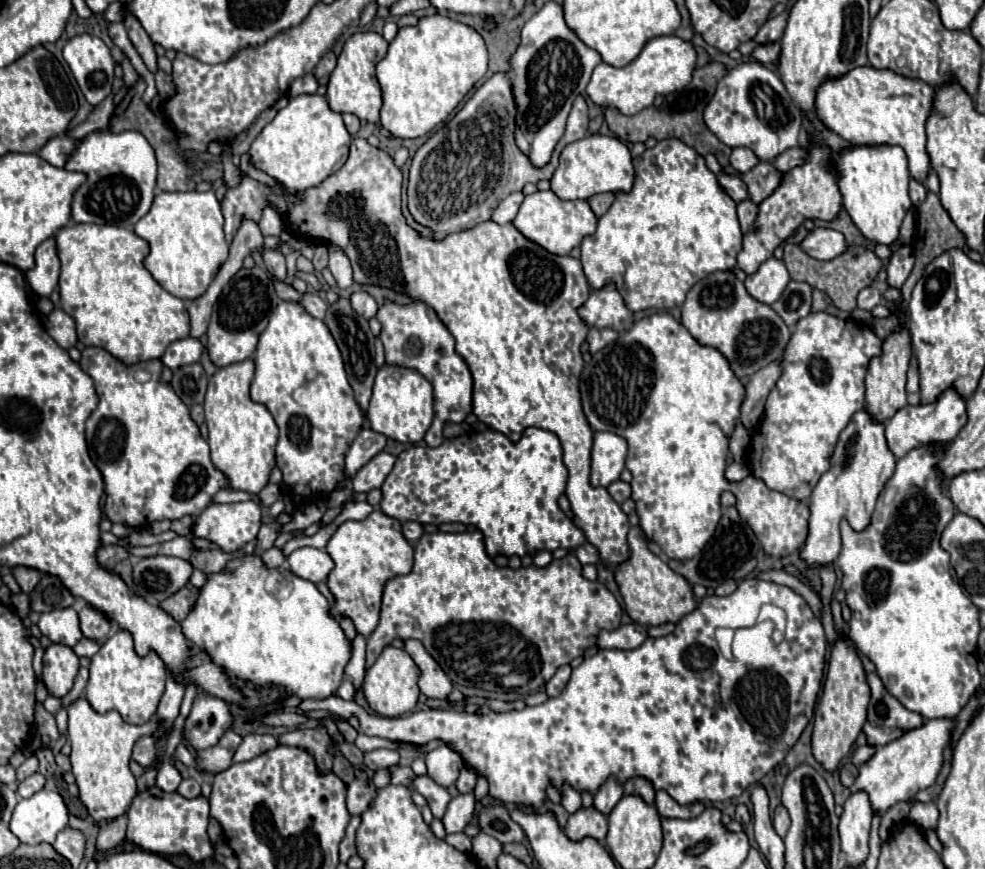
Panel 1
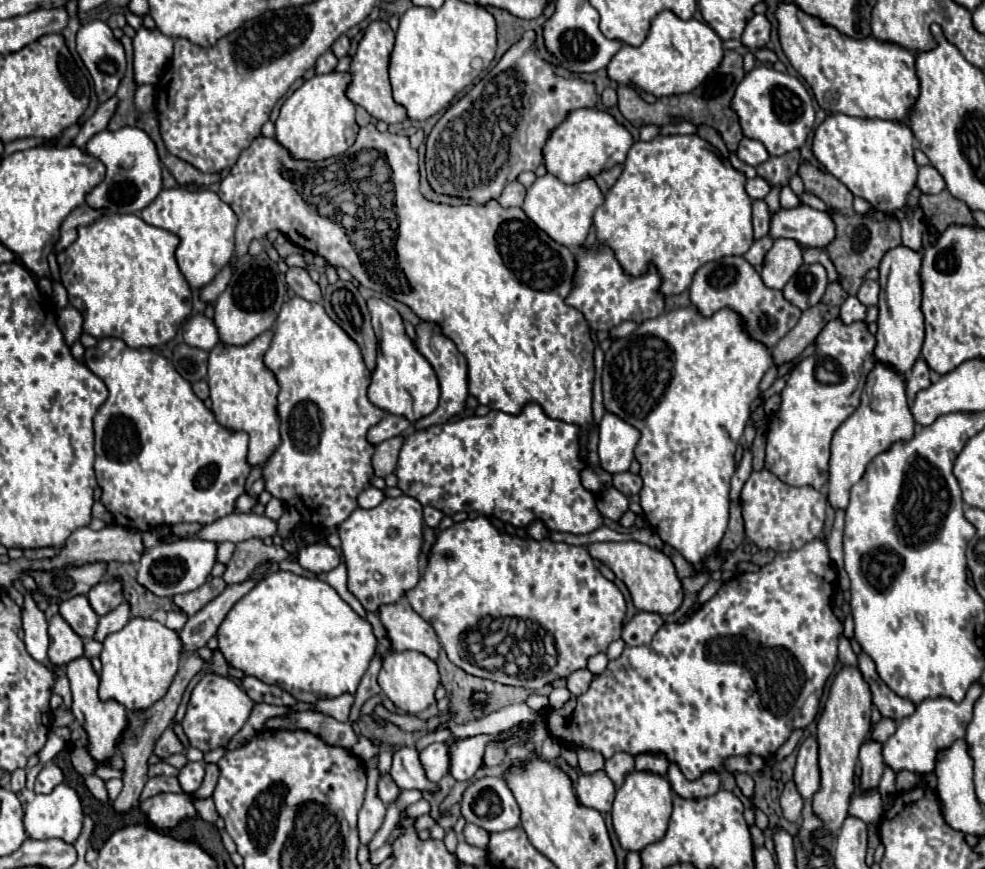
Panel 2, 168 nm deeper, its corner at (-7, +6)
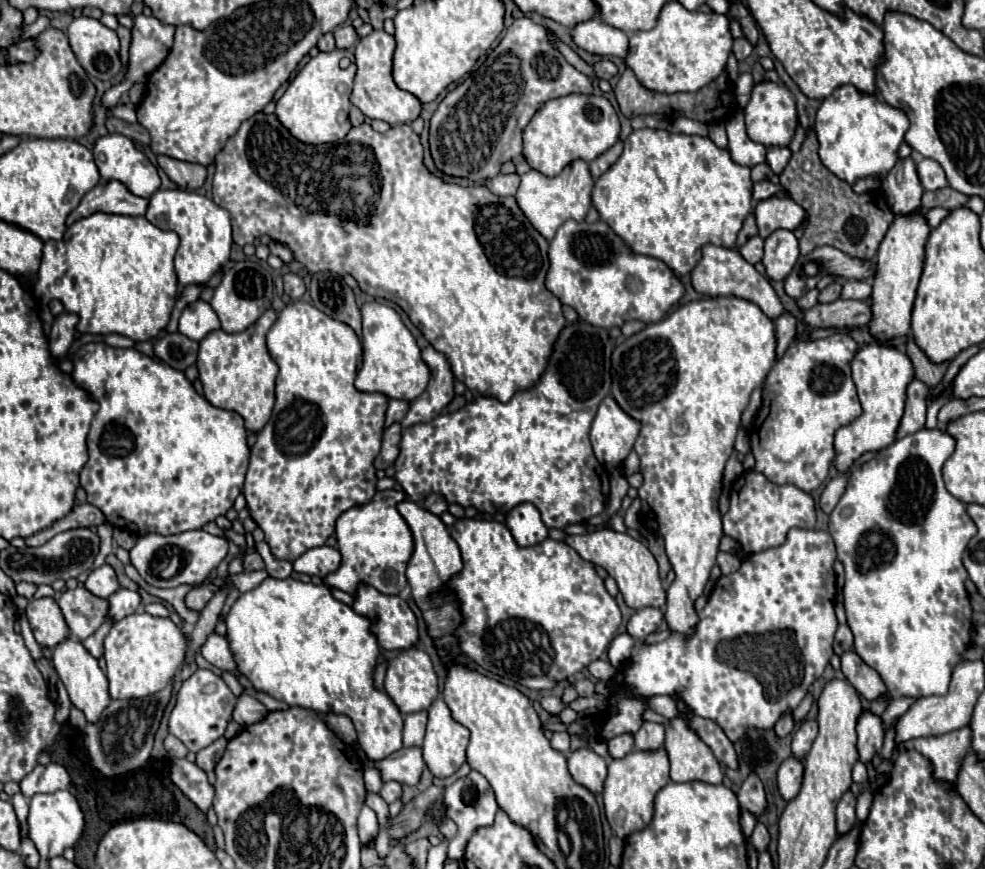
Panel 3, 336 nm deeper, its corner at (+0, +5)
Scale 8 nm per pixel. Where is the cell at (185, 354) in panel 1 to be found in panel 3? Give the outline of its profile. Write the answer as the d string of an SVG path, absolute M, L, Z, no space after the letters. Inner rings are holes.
M197 300L195 304L189 304L183 312L181 312L181 318L179 318L179 332L185 334L187 338L195 340L195 342L201 342L207 334L219 330L219 318L217 314L213 312L213 308L203 302L203 300Z

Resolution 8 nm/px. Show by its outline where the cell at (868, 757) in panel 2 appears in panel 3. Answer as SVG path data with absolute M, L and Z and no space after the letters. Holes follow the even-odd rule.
M863 712L857 722L857 736L859 736L859 740L857 740L859 760L863 764L869 764L883 746L885 730L883 730L879 716L873 716L871 712Z

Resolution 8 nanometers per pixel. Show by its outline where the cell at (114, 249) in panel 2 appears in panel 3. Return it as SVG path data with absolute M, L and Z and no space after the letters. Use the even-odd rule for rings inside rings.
M97 212L69 226L59 242L45 242L35 294L43 302L59 298L67 312L79 316L77 330L83 334L121 334L135 342L151 340L167 326L175 306L177 274L173 268L173 256L177 246L179 238L175 232L159 230L143 216L115 216Z

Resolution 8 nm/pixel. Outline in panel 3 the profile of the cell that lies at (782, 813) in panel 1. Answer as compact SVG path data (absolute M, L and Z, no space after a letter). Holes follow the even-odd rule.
M787 758L781 764L779 774L777 774L777 786L779 786L779 792L785 802L793 800L799 794L801 780L803 780L803 762L799 762L795 758Z

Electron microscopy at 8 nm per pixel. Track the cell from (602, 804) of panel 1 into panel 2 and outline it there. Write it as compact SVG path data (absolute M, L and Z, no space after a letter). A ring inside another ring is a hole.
M614 753L610 759L606 759L606 767L604 767L604 771L614 781L616 787L622 785L626 773L630 773L632 769L634 769L634 757L630 753Z

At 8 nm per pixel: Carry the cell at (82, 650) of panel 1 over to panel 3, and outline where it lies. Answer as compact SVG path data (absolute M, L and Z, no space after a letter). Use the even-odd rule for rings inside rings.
M121 588L121 590L117 590L115 594L111 594L111 596L107 598L107 602L109 602L107 618L109 618L111 622L117 622L117 620L121 620L123 616L129 616L129 614L133 614L133 612L139 608L141 596L139 596L137 592L133 592L133 590Z

